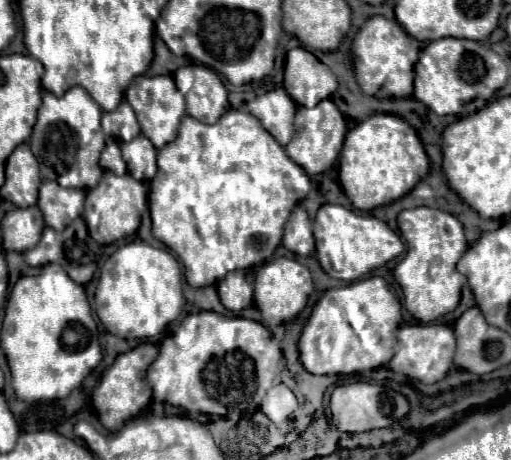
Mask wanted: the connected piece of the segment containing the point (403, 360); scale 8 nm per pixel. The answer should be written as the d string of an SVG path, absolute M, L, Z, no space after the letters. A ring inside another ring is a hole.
M403 325L397 331L397 349L389 363L395 373L403 373L409 379L417 379L421 383L437 383L441 381L455 355L455 335L449 325Z

